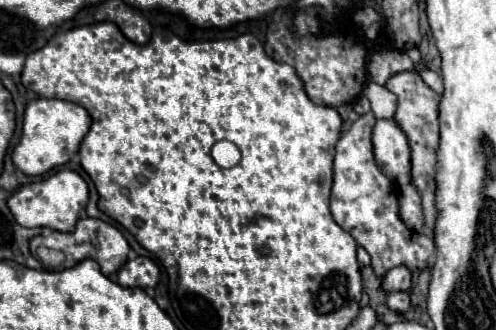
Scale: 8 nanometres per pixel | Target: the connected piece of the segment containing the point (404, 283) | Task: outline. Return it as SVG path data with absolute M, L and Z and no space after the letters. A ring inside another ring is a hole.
M404 265L390 269L382 283L384 291L410 291L410 287L412 287L412 271Z

